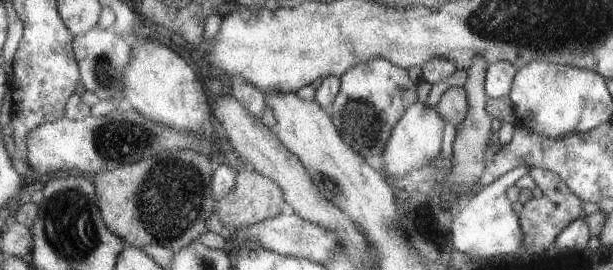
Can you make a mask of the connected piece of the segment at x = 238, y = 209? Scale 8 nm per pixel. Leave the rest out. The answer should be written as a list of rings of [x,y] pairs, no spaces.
[[[246,167],[236,173],[231,191],[218,200],[216,212],[224,224],[246,226],[278,214],[283,200],[274,182]]]

